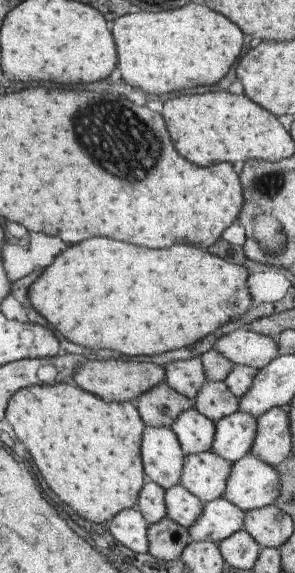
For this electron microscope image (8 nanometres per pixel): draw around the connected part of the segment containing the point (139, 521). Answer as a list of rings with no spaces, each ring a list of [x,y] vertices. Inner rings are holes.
[[[138,508],[120,511],[109,523],[107,528],[112,536],[132,552],[144,554],[149,552],[147,519]]]

